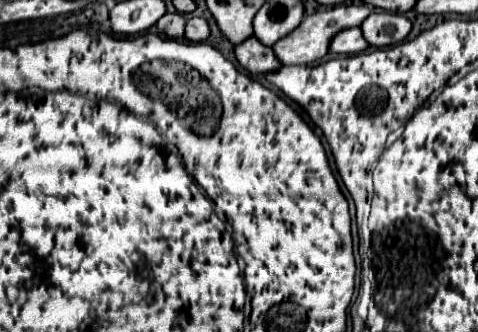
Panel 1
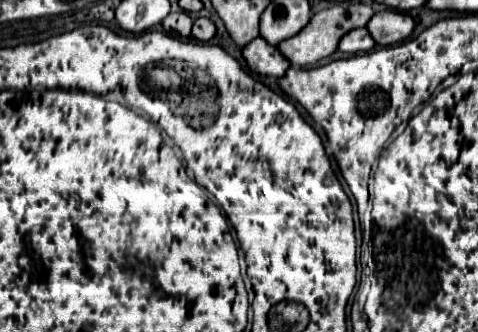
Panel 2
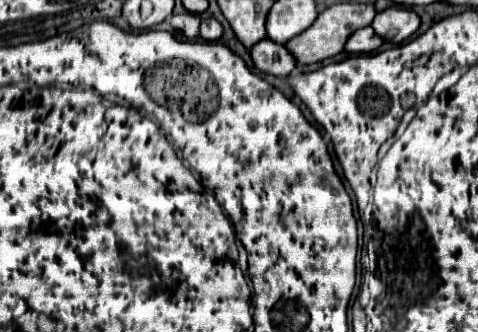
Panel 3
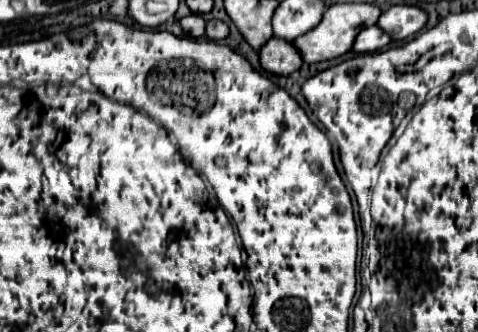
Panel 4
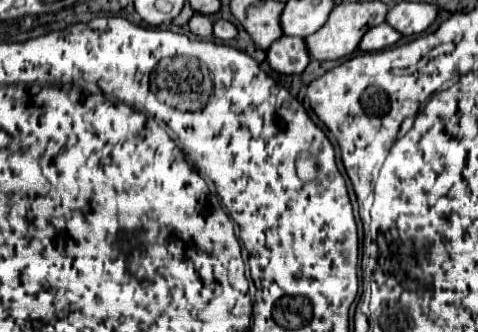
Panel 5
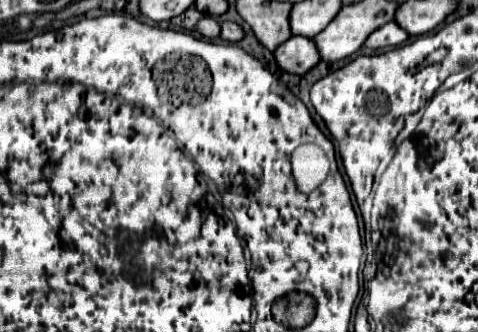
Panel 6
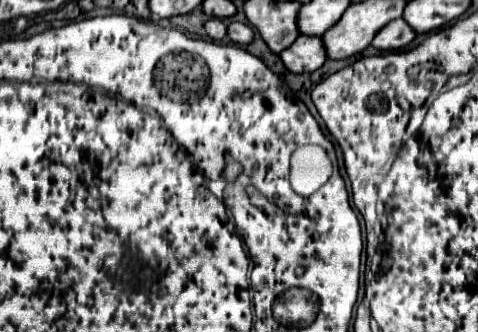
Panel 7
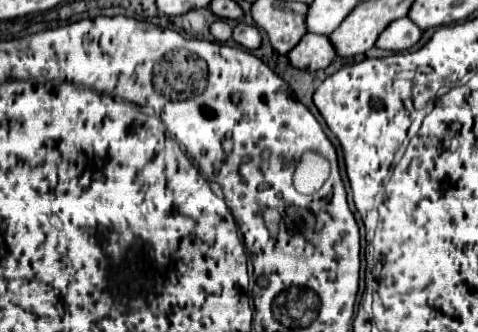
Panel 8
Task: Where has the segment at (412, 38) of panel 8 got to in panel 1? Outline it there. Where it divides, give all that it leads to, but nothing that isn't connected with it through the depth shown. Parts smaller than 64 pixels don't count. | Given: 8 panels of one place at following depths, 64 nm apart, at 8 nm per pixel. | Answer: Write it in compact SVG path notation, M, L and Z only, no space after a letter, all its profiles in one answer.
M348 28L344 32L338 32L330 44L330 52L336 52L336 54L358 54L366 48L368 48L368 42L364 40L360 28Z

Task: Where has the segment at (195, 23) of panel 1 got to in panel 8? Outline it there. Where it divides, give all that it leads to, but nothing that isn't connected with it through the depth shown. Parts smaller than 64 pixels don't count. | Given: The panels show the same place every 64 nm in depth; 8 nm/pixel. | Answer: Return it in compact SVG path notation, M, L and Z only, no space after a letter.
M238 22L238 24L234 26L232 38L234 38L234 42L238 42L240 46L244 46L244 48L248 48L248 50L258 48L258 46L260 46L260 40L262 40L258 28L256 28L256 26L248 26L248 24L244 24L244 22Z

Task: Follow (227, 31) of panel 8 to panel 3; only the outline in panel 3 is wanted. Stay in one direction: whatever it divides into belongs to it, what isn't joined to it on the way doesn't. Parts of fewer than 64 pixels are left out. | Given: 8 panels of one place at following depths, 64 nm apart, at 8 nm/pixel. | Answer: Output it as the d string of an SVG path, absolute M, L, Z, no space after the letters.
M188 12L186 14L176 14L176 16L170 18L170 26L186 38L198 36L198 24L200 24L200 18L194 16L194 14L188 14Z

